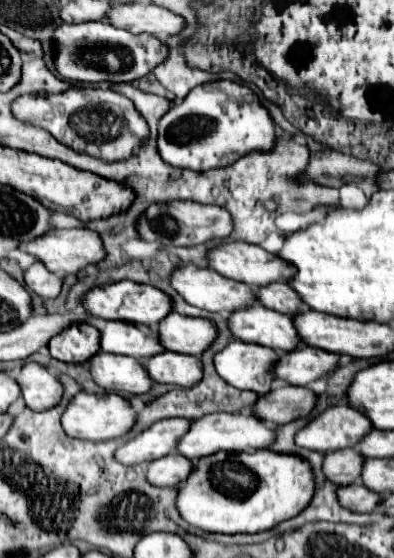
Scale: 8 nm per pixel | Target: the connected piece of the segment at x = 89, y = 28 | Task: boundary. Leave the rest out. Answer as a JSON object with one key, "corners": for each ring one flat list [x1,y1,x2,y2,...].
{"corners":[[101,20,81,24,61,24,53,32,55,68,69,82,133,82,147,76,167,58,167,46,151,34,131,34]]}

